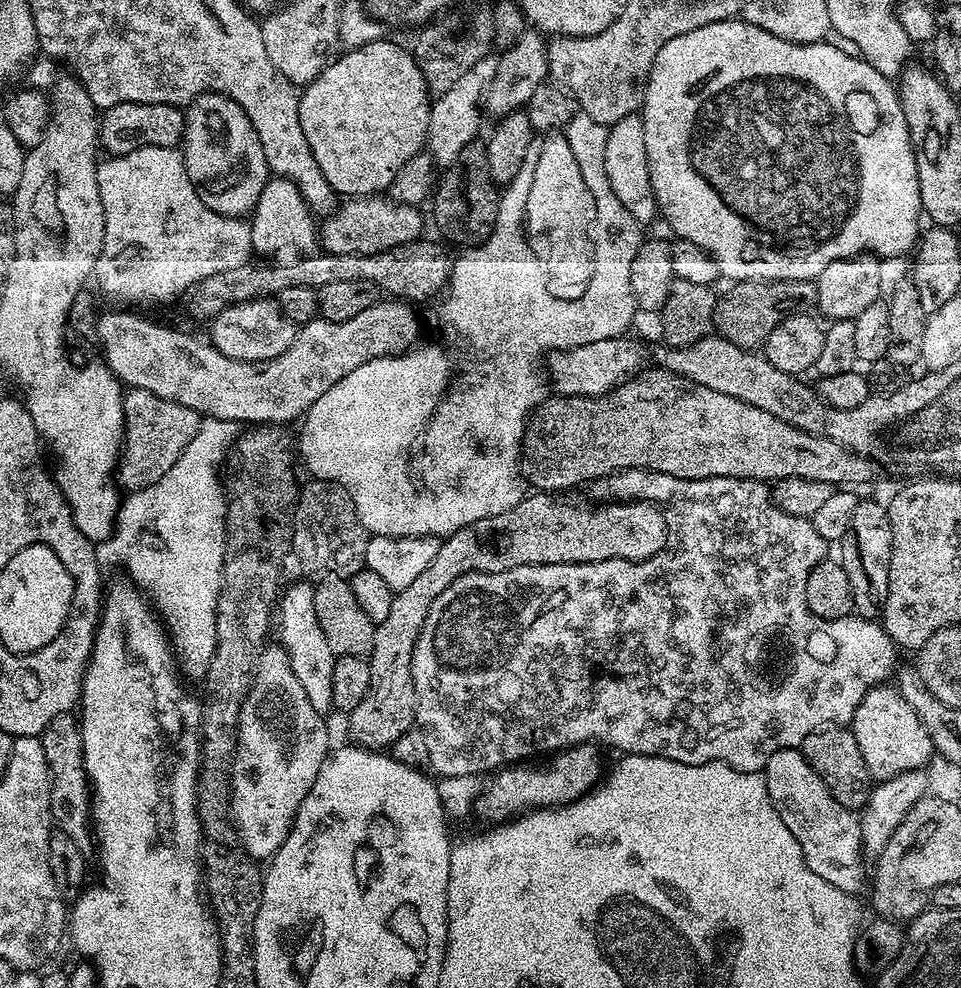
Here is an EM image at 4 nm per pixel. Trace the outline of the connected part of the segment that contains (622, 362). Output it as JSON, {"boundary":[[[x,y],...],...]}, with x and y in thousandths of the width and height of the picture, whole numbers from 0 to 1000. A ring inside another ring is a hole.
{"boundary":[[[640,340],[626,346],[609,346],[600,352],[574,354],[569,357],[570,381],[585,401],[631,401],[650,385],[667,376],[670,360],[658,344]]]}

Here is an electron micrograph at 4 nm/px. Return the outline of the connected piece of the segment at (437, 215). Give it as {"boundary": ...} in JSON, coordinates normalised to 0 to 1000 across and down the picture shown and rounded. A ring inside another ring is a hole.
{"boundary":[[[494,142],[481,150],[475,163],[468,166],[457,179],[450,196],[450,205],[452,204],[450,219],[455,231],[462,240],[479,246],[479,249],[494,249],[503,246],[505,241],[509,240],[513,235],[519,199],[519,191],[509,176],[505,147],[501,143]]]}

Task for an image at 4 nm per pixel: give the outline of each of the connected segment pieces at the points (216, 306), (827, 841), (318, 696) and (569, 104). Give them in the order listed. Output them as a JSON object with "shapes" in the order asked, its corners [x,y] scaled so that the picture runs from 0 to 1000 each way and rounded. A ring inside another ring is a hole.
{"shapes":[[[[438,241],[393,257],[365,259],[330,253],[310,265],[302,265],[302,269],[282,265],[259,265],[252,269],[243,269],[243,273],[231,273],[227,277],[219,277],[219,281],[212,281],[210,285],[196,293],[194,303],[196,303],[197,318],[202,323],[212,326],[220,325],[221,321],[229,317],[232,312],[257,304],[285,302],[302,289],[318,289],[332,294],[343,289],[343,285],[365,283],[385,285],[405,301],[415,302],[421,306],[434,306],[433,304],[441,304],[444,300],[453,301],[461,297],[466,285],[467,274],[468,258],[466,259],[465,253],[450,243]]],[[[832,757],[810,759],[810,763],[797,771],[793,784],[814,832],[818,832],[822,844],[830,848],[830,856],[835,856],[839,877],[843,877],[851,889],[860,889],[864,897],[872,897],[872,901],[888,905],[895,905],[898,899],[900,902],[901,863],[895,827],[868,808],[857,788],[837,770],[836,760]]],[[[316,585],[310,586],[309,591],[304,591],[294,596],[289,607],[289,636],[291,632],[291,648],[296,661],[300,664],[302,674],[306,678],[310,691],[318,698],[318,706],[323,706],[323,715],[334,723],[347,720],[345,691],[348,690],[348,674],[351,665],[343,658],[343,650],[339,650],[339,642],[335,642],[335,634],[331,634],[331,621],[327,621],[327,594]]],[[[567,83],[560,87],[547,106],[547,114],[554,128],[558,132],[563,130],[582,130],[581,134],[574,134],[566,143],[560,146],[562,155],[560,164],[556,166],[555,187],[552,191],[552,198],[547,205],[547,217],[545,218],[545,229],[547,232],[547,242],[554,249],[558,260],[564,265],[570,278],[570,290],[575,293],[580,300],[590,300],[592,302],[608,298],[612,287],[610,278],[610,267],[608,271],[608,254],[611,256],[614,251],[614,231],[619,217],[619,200],[614,196],[614,192],[607,186],[602,177],[596,176],[596,161],[586,131],[596,117],[600,116],[601,106],[595,96],[586,88],[574,83]]]]}

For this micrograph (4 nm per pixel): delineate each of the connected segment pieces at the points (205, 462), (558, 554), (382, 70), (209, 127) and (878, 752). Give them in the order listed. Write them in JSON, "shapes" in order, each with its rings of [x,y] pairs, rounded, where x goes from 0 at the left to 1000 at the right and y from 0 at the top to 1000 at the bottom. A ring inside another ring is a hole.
{"shapes":[[[[209,424],[206,439],[198,443],[198,451],[194,451],[185,468],[181,468],[181,472],[173,476],[174,485],[162,488],[161,494],[152,492],[144,498],[132,499],[125,511],[117,543],[112,547],[103,548],[100,557],[100,564],[105,572],[129,571],[134,585],[147,595],[143,596],[152,601],[153,606],[160,612],[169,624],[177,651],[193,681],[211,681],[219,666],[223,666],[225,658],[225,617],[222,611],[227,610],[225,598],[229,591],[233,554],[230,530],[233,509],[230,509],[225,478],[227,473],[235,470],[237,457],[250,442],[251,436],[251,430],[243,425]]],[[[546,501],[535,516],[527,516],[527,520],[518,520],[510,524],[502,524],[489,532],[473,538],[459,550],[452,569],[439,577],[439,581],[422,597],[412,600],[410,613],[406,613],[406,621],[398,626],[398,630],[391,633],[389,642],[389,654],[385,661],[385,694],[383,702],[373,715],[367,717],[361,726],[362,737],[371,754],[376,757],[388,759],[404,759],[407,753],[412,753],[425,740],[430,740],[433,733],[433,698],[429,693],[429,659],[435,650],[437,636],[443,630],[443,623],[447,613],[460,597],[468,593],[478,583],[487,579],[524,579],[528,575],[542,575],[553,571],[617,571],[627,567],[674,567],[681,561],[685,561],[693,553],[695,548],[695,525],[691,522],[691,515],[685,510],[673,506],[659,506],[658,522],[649,522],[646,526],[640,526],[637,522],[629,522],[627,513],[612,514],[607,518],[599,510],[586,510],[586,505],[579,504],[569,514],[561,501]]],[[[396,38],[381,47],[359,52],[354,59],[349,58],[336,72],[328,77],[322,85],[315,86],[312,93],[312,106],[310,107],[310,123],[314,123],[314,136],[318,136],[318,144],[323,144],[323,152],[327,156],[327,164],[331,164],[331,172],[343,184],[343,188],[358,200],[369,200],[373,198],[389,198],[400,196],[408,189],[408,185],[414,180],[418,168],[427,164],[442,149],[445,140],[445,129],[447,128],[447,115],[450,114],[451,98],[445,92],[443,79],[439,79],[439,73],[435,69],[432,56],[412,43]]],[[[217,95],[201,101],[208,113],[194,113],[190,126],[200,126],[204,134],[189,134],[189,153],[194,176],[202,192],[223,213],[232,219],[257,220],[266,210],[277,185],[262,170],[277,167],[273,144],[251,109],[237,109],[238,97]]],[[[931,695],[906,696],[893,715],[884,736],[893,751],[893,759],[897,759],[903,781],[913,790],[960,778],[961,772],[972,765],[964,735],[959,735],[955,723],[951,723],[951,715],[947,715]]]]}

